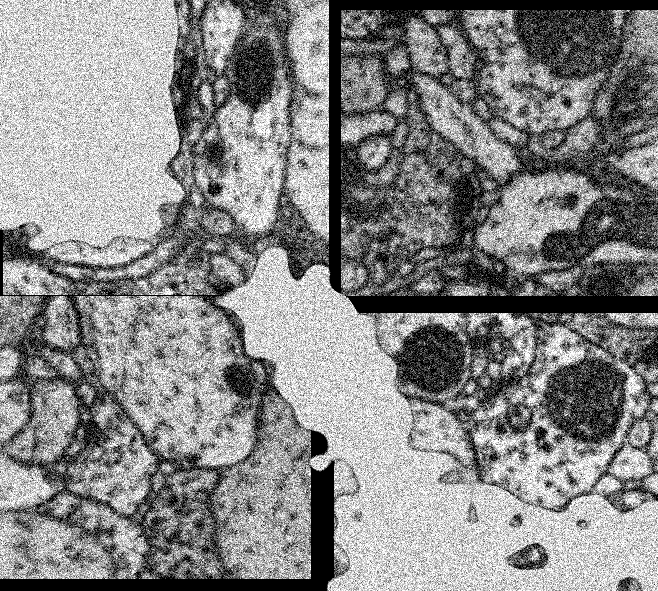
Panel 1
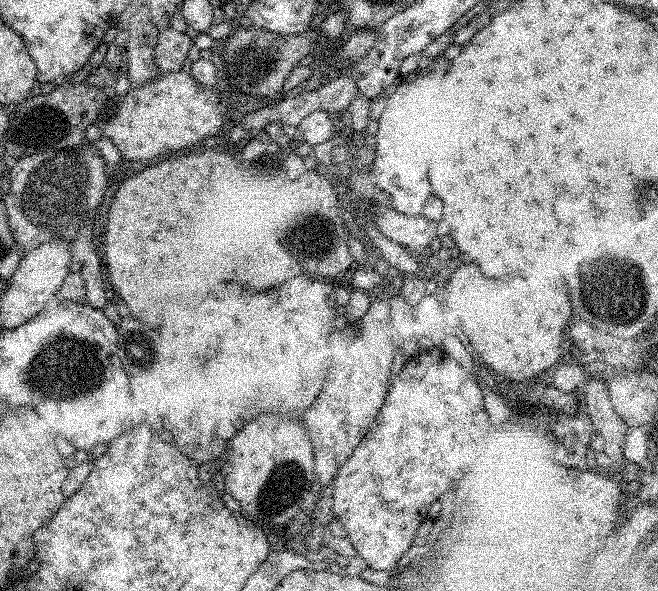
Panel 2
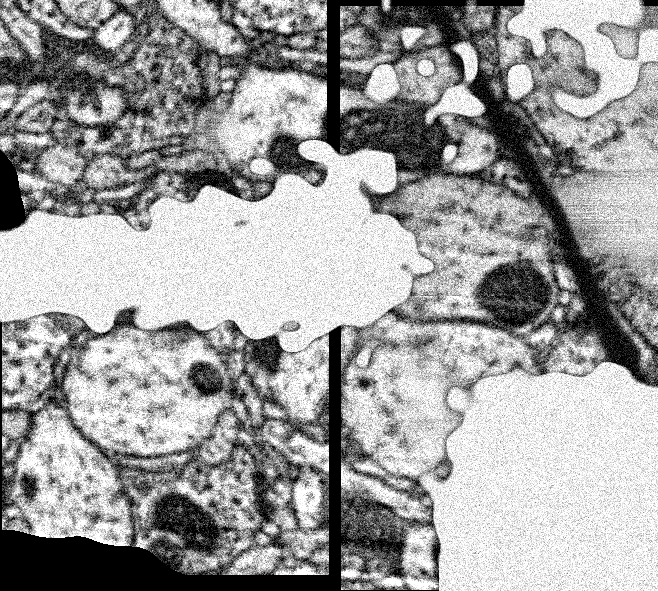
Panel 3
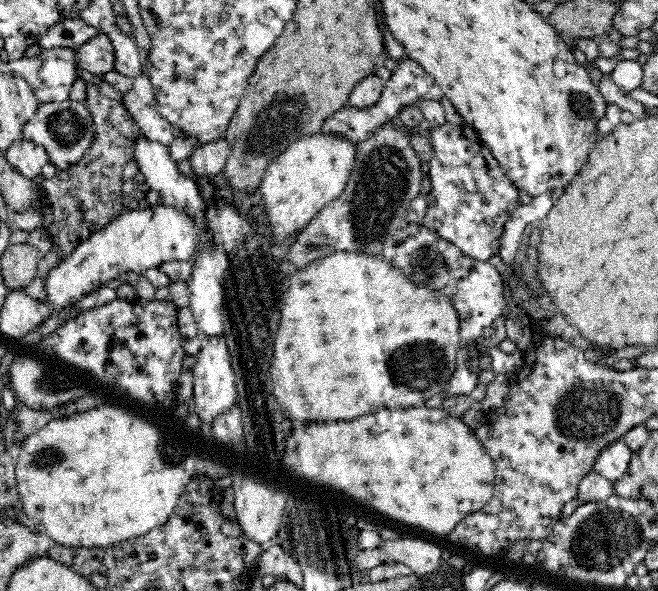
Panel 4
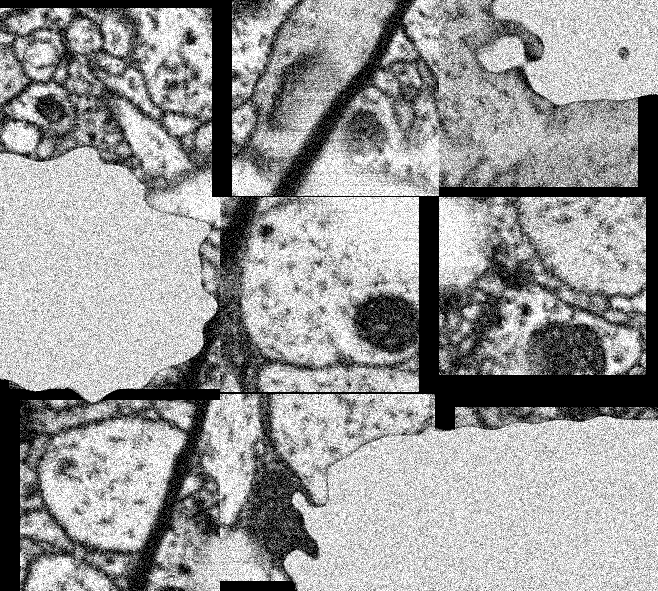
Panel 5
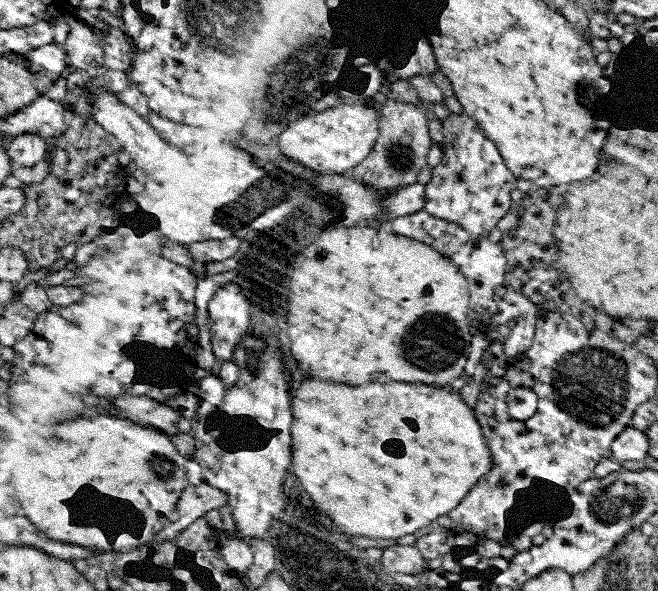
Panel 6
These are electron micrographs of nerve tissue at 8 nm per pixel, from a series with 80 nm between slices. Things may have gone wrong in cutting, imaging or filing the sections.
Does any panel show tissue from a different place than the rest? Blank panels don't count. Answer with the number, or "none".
2

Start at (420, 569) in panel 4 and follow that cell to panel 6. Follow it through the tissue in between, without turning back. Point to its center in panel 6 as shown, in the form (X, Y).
(398, 558)

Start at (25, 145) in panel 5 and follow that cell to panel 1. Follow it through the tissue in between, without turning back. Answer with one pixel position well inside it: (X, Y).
(374, 153)

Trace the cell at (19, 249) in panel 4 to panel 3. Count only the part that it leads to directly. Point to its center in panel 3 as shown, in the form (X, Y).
(63, 165)

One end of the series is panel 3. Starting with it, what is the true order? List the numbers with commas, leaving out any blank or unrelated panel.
3, 1, 6, 5, 4

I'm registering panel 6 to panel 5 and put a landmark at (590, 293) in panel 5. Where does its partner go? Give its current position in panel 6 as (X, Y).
(618, 322)

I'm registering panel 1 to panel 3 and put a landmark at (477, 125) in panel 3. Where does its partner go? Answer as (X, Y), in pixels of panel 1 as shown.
(28, 460)

